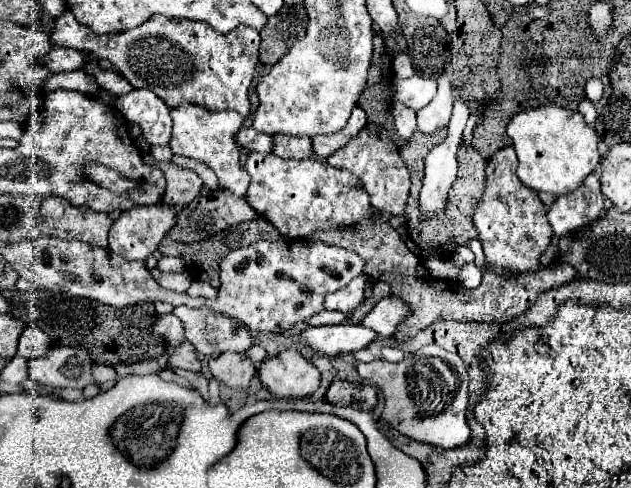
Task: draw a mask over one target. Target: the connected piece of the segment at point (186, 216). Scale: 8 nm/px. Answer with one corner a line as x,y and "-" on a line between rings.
222,189
210,191
210,193
194,199
194,203
190,203
186,209
182,209
178,213
176,227
174,227
174,231
170,231
168,237
174,241
180,241
180,243
196,243
196,241
204,241
204,239
216,235
218,231
224,231
242,221
252,221
256,217
258,217
258,213
246,203
244,197
236,197
234,193
222,191

